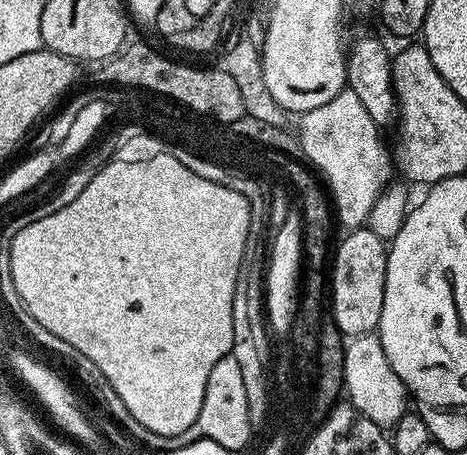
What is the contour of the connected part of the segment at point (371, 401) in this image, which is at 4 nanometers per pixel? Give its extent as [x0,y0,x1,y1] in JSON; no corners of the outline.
[344,335,410,430]

